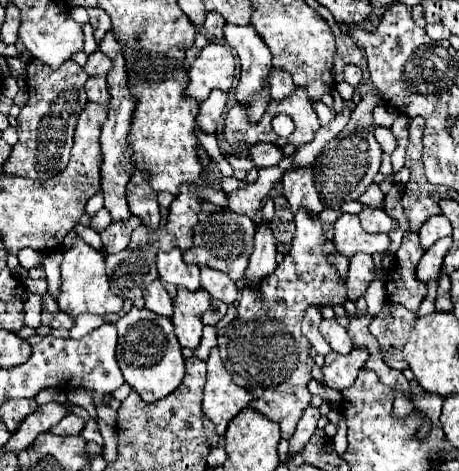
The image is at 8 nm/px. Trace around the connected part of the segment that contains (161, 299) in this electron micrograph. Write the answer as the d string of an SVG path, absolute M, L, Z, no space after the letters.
M160 279L152 281L146 289L144 289L144 301L146 301L146 309L164 315L164 317L172 317L172 299L168 295L168 291L162 287Z

